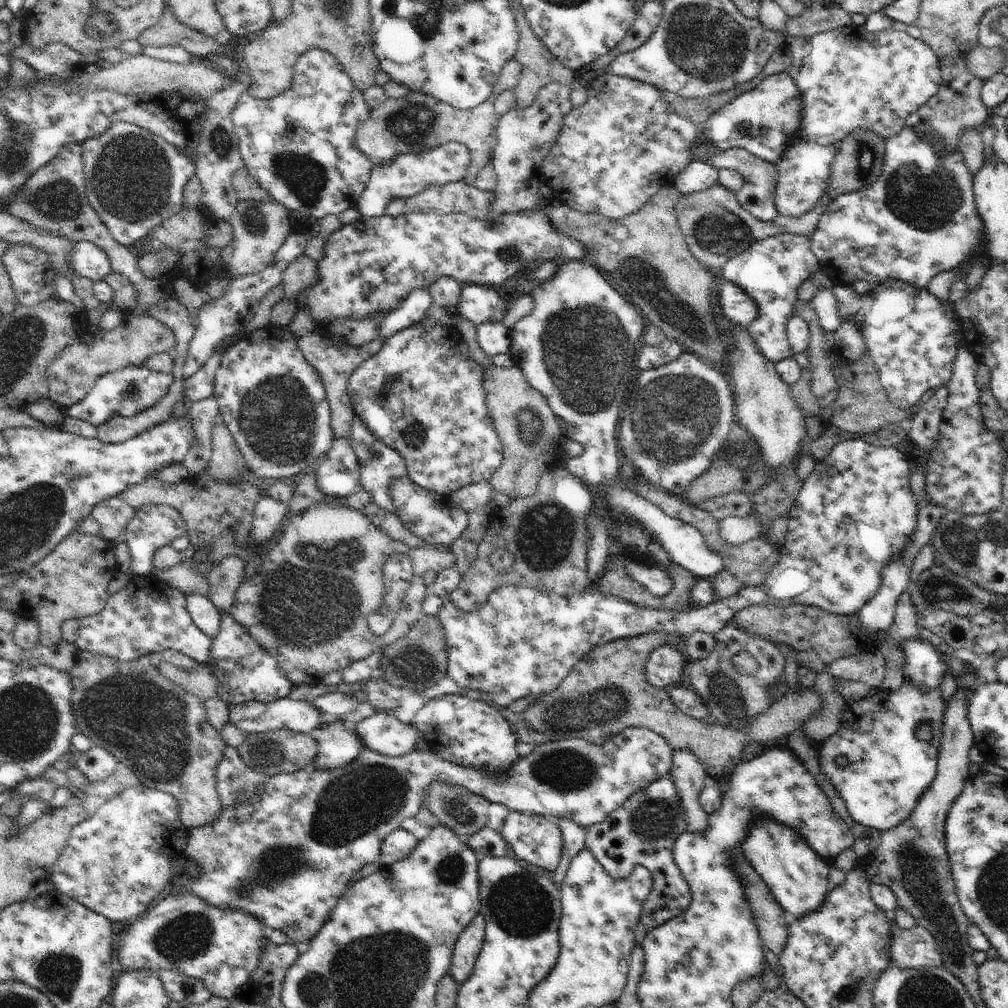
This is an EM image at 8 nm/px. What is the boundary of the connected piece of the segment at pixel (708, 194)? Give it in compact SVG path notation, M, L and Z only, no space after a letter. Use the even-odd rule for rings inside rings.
M714 184L704 192L694 192L694 194L681 195L681 198L676 203L676 216L678 226L686 244L692 253L692 256L707 269L722 268L731 258L742 254L744 250L756 239L762 240L768 236L776 235L778 232L795 234L798 236L806 236L811 238L818 225L819 218L831 201L830 196L824 192L820 196L820 200L814 204L810 212L802 214L802 216L782 216L772 220L772 222L764 222L758 220L754 214L750 214L748 210L740 206L737 200L737 195L730 190L726 190L719 184ZM720 232L720 234L714 234ZM708 248L726 248L728 252L720 254Z

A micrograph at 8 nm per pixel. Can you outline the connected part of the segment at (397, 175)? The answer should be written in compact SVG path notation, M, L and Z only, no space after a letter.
M459 142L440 144L440 146L434 146L434 148L418 152L418 154L400 154L390 164L373 166L356 208L363 218L378 218L378 216L384 215L385 208L396 198L412 198L416 194L426 192L428 186L432 186L432 184L444 186L463 181L471 162L471 150L464 143Z

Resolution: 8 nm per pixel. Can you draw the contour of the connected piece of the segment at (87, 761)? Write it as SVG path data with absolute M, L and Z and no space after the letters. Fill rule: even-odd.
M93 746L88 752L82 753L80 759L77 761L76 768L90 780L92 783L106 780L115 770L119 760L105 748L100 746Z

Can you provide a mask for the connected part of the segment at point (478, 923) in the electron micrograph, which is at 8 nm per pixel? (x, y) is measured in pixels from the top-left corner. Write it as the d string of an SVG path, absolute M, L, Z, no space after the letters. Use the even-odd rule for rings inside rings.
M478 913L458 937L451 956L450 976L458 986L472 974L485 937L484 914Z

